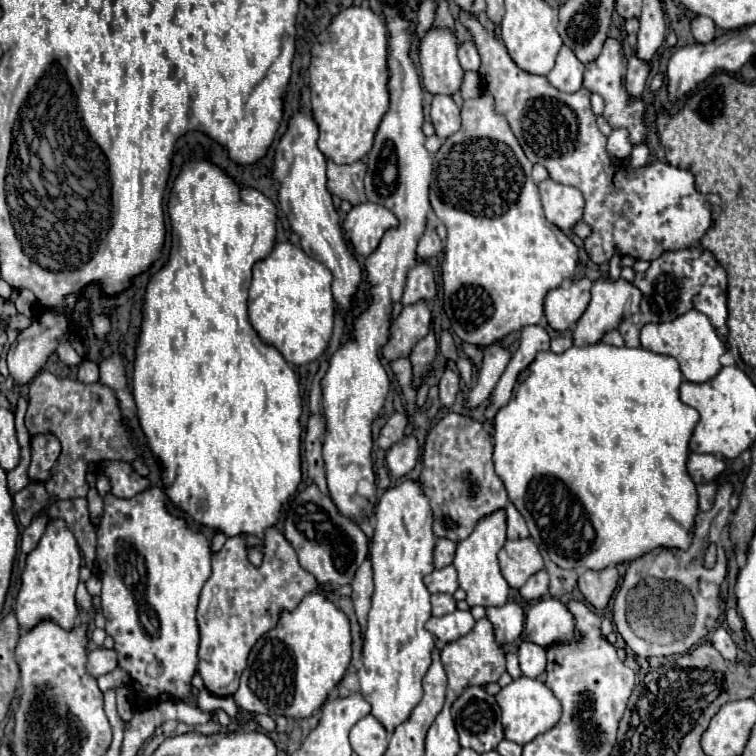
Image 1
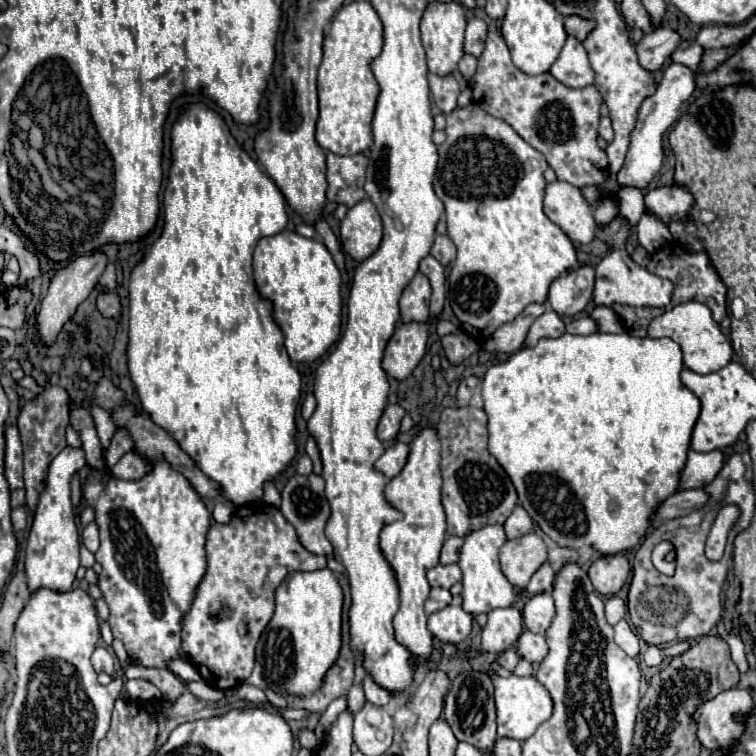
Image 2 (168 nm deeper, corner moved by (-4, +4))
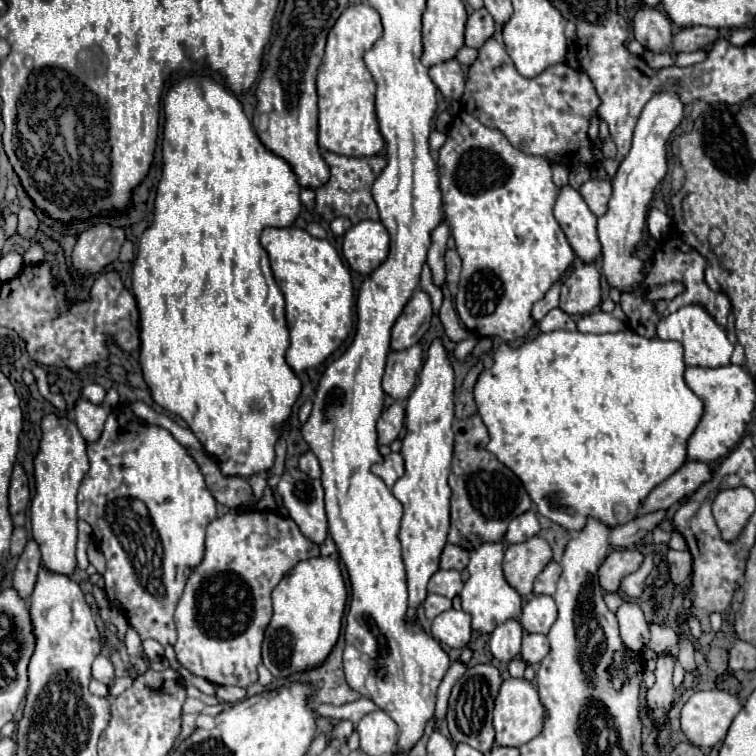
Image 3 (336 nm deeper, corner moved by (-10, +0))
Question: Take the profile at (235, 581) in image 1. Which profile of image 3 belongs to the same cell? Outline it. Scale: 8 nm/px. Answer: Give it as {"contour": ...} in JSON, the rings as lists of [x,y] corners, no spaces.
{"contour":[[[250,510],[250,512],[228,512],[206,528],[206,552],[202,562],[190,570],[184,594],[176,606],[174,622],[178,630],[178,640],[174,652],[178,662],[192,672],[216,686],[230,684],[242,686],[258,680],[256,666],[260,664],[260,646],[264,640],[264,630],[272,618],[272,590],[300,560],[320,556],[318,544],[304,538],[292,518],[284,518],[272,510]]]}

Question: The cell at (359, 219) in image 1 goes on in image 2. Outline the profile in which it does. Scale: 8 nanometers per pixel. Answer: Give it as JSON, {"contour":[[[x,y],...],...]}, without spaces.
{"contour":[[[370,200],[352,206],[340,224],[340,240],[346,254],[354,260],[366,260],[380,246],[382,220]]]}

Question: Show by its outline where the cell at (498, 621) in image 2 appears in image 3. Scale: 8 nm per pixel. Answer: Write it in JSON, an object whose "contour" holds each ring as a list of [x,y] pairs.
{"contour":[[[508,620],[490,634],[490,652],[500,662],[510,662],[520,652],[520,640],[522,640],[522,626],[518,620]]]}

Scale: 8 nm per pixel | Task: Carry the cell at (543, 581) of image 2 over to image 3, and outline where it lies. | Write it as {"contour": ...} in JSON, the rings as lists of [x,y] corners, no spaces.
{"contour":[[[554,560],[538,574],[538,578],[534,580],[534,594],[554,594],[556,592],[556,582],[562,574],[560,564],[556,564]]]}

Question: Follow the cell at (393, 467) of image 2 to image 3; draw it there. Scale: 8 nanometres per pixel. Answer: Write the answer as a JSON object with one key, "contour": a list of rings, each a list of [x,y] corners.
{"contour":[[[390,452],[388,456],[384,456],[382,462],[378,462],[378,464],[372,466],[372,472],[378,478],[382,478],[382,482],[388,488],[392,488],[394,482],[404,474],[404,460],[402,460],[400,452]]]}

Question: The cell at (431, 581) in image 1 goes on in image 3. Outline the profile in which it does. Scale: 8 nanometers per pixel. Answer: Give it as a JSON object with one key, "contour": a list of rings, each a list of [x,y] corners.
{"contour":[[[438,570],[428,582],[428,592],[442,594],[450,600],[458,596],[460,590],[462,590],[462,578],[458,570]]]}

